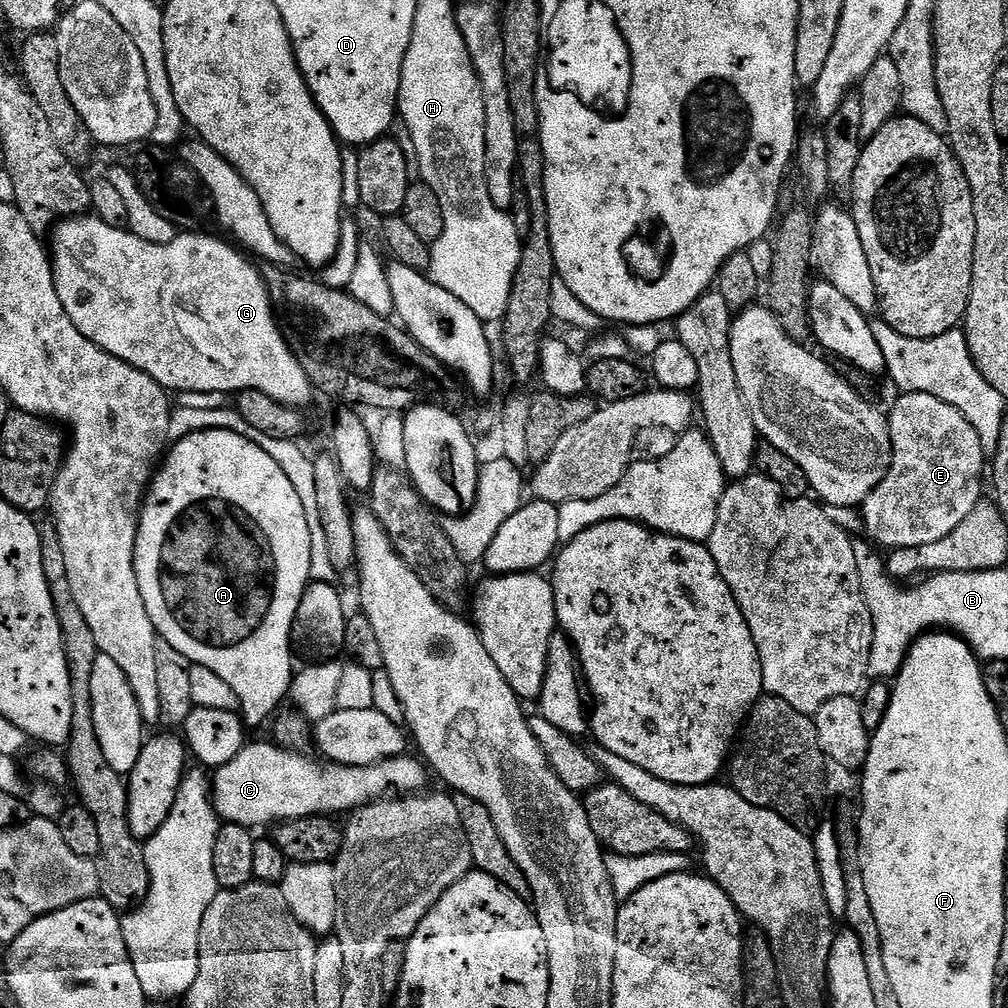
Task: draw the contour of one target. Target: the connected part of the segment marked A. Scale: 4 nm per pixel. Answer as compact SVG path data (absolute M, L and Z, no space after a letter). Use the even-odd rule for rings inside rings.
M206 430L177 440L167 449L158 471L148 485L140 510L136 530L138 590L142 594L146 614L150 614L150 622L156 628L157 637L174 646L174 650L185 656L189 664L206 666L206 670L214 670L218 678L223 678L230 685L230 690L238 694L239 711L249 729L256 728L259 724L267 725L283 705L280 703L283 700L285 703L292 691L292 630L294 631L299 603L309 586L311 575L310 526L306 522L306 510L302 510L302 498L298 498L298 493L290 483L290 478L286 478L282 466L278 466L278 462L274 462L274 458L270 458L270 454L262 450L262 446L230 430Z

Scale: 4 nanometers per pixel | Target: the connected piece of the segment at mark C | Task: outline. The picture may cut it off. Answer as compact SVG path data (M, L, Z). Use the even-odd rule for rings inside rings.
M275 742L267 743L245 743L242 751L230 758L226 766L215 769L210 780L210 799L221 821L256 830L259 824L271 825L336 812L348 814L363 804L385 799L389 794L419 793L430 777L429 769L412 754L395 756L367 768L311 760L304 756L308 754L282 748Z

